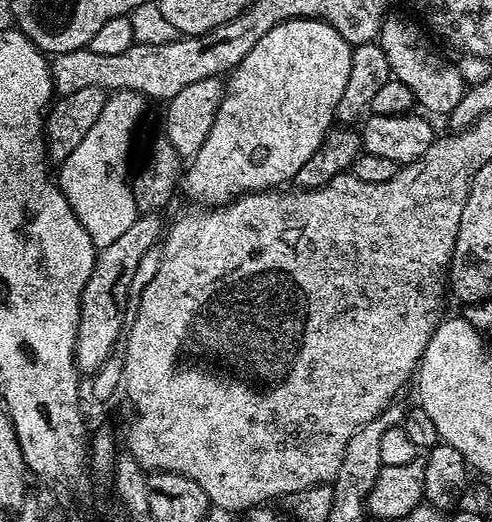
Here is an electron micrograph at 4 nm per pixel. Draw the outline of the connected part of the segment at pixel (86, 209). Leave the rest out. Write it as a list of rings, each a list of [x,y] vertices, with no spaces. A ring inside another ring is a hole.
[[[112,93],[101,116],[86,133],[85,140],[58,167],[59,174],[57,170],[57,181],[63,187],[64,196],[97,248],[113,244],[113,240],[122,236],[137,217],[127,161],[131,158],[131,137],[135,134],[135,125],[143,118],[143,105],[145,99],[142,94]]]

